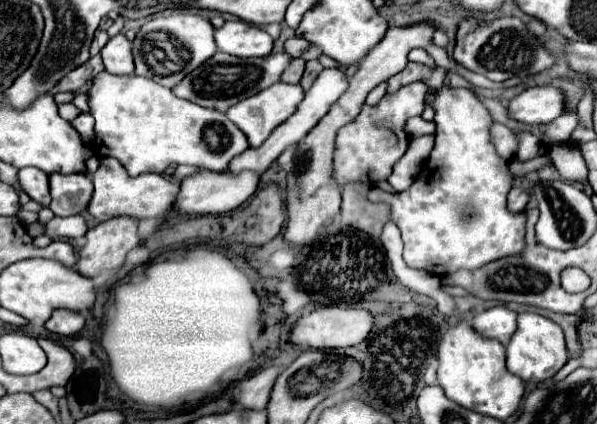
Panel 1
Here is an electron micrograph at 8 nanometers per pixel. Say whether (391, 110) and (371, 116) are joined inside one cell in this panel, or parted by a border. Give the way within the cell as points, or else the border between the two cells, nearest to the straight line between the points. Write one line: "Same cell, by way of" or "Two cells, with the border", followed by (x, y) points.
Same cell, by way of (381, 115)

